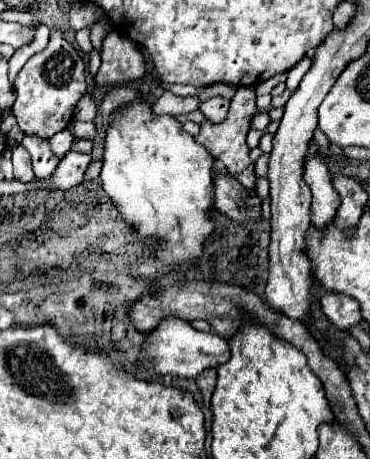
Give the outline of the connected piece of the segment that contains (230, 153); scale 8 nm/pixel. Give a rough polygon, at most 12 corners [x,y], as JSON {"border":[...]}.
{"border":[[253,86],[237,88],[227,118],[203,120],[195,140],[255,190],[245,138],[255,106]]}

